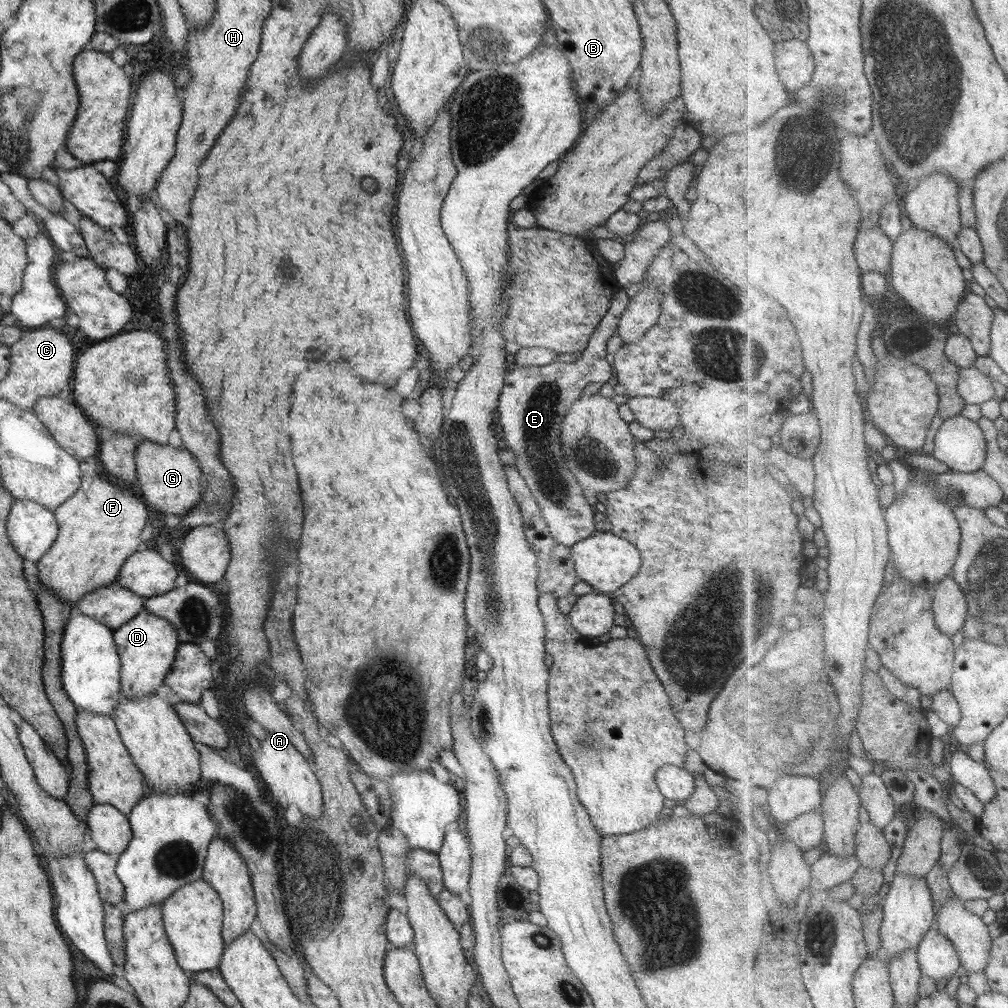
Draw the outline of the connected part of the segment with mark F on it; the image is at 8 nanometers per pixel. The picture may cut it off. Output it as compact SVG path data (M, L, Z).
M97 471L94 476L88 474L90 472L81 475L80 488L53 512L58 523L58 536L48 552L36 562L40 582L44 583L54 595L58 595L58 599L70 603L72 608L78 607L78 602L84 594L115 582L126 559L138 550L138 545L142 542L140 533L146 526L150 512L141 495L136 495L124 486L113 483L106 473L100 474Z

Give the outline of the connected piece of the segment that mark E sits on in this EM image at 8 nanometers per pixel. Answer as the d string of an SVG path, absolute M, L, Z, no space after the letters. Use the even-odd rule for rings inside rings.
M619 287L612 293L610 306L604 318L600 320L599 325L594 330L594 334L590 338L588 347L580 352L575 362L553 362L546 366L535 367L514 367L510 370L504 380L504 386L500 388L500 396L498 396L498 404L496 404L496 414L502 426L502 443L504 448L508 448L516 455L516 464L514 467L524 477L528 488L534 495L536 502L540 505L542 516L548 525L550 534L556 542L564 544L571 548L576 542L586 540L592 536L597 530L593 521L595 510L586 500L586 493L578 485L576 477L564 458L564 450L560 444L560 429L562 419L566 416L568 409L582 396L582 390L592 382L605 383L612 376L610 368L611 360L607 354L606 342L616 334L616 327L620 320L620 315L628 306L629 296L624 287Z

